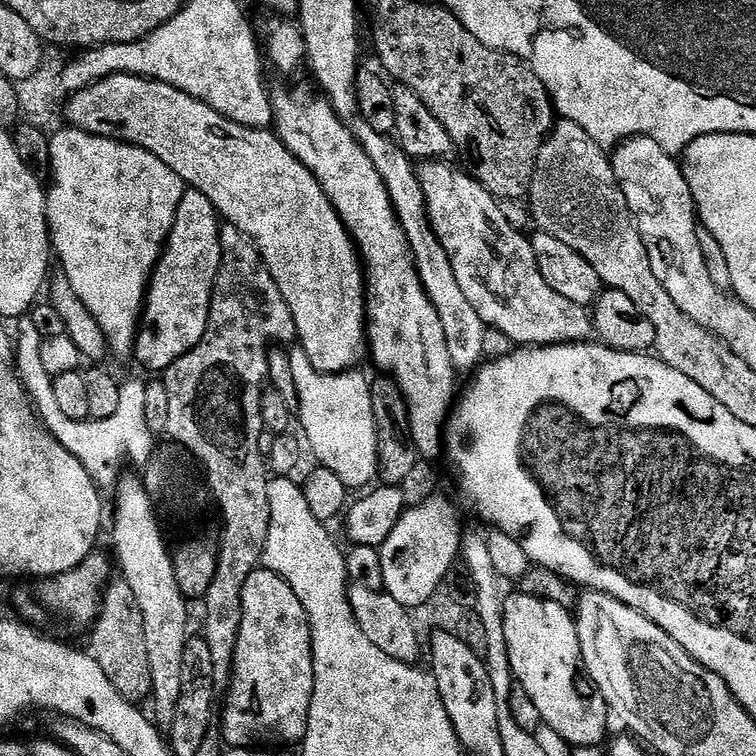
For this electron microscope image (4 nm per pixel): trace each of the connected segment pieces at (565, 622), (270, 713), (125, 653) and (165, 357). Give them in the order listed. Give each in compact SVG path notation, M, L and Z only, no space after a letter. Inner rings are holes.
M508 596L503 606L512 675L515 683L530 694L534 706L538 706L541 721L576 748L592 748L602 743L608 732L610 705L591 687L583 690L582 697L576 692L576 675L581 675L582 665L573 613L558 601L543 600L540 596ZM554 674L560 674L560 684L554 680Z
M257 570L250 574L242 594L242 606L244 613L232 663L232 683L226 689L228 701L224 704L223 743L233 749L303 741L314 694L312 628L308 625L306 610L302 602L298 602L298 594L290 590L288 583L278 574L267 570Z
M115 579L105 589L100 605L100 615L98 615L92 631L94 632L92 634L90 652L96 657L100 667L104 670L106 676L108 676L110 682L116 687L116 690L126 700L135 704L142 703L143 699L149 699L152 692L153 678L150 673L150 658L147 657L145 618L135 599L134 590L130 588L124 579Z
M185 191L172 233L168 235L144 301L134 349L134 358L142 367L163 374L169 366L178 362L178 358L202 342L212 310L212 291L222 263L221 227L221 217L210 198L201 192Z

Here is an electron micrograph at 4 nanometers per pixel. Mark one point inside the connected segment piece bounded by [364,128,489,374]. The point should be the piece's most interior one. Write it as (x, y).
(465, 330)

